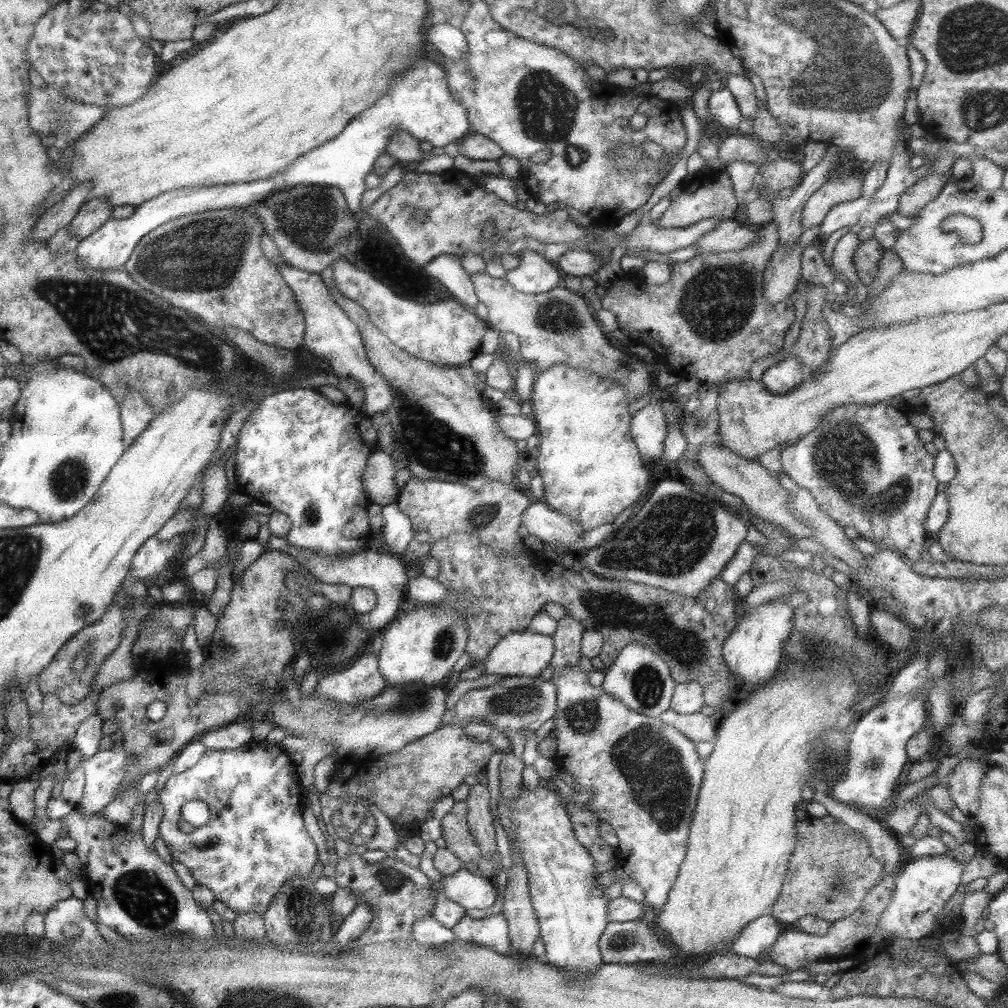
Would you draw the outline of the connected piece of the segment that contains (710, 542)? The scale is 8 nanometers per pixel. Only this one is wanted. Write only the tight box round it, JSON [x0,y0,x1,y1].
[569,478,747,599]

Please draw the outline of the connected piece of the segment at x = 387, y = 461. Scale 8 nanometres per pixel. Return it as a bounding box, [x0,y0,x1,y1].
[360,449,398,506]

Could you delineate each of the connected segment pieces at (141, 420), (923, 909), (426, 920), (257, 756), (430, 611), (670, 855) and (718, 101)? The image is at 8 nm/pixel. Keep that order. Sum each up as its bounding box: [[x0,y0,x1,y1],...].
[[119,390,154,447],[878,853,962,941],[412,913,457,948],[158,742,318,914],[376,606,467,686],[552,666,703,911],[707,90,741,130]]

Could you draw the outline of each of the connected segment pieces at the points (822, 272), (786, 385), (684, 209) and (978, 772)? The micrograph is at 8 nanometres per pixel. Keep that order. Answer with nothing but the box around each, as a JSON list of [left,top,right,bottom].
[[799,242,836,287],[758,352,805,395],[654,171,738,229],[941,758,985,817]]

